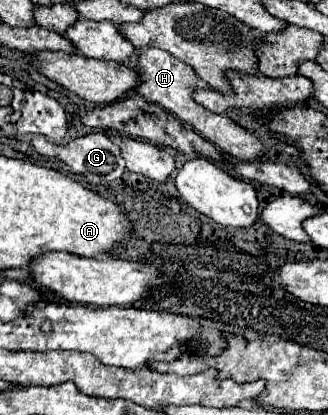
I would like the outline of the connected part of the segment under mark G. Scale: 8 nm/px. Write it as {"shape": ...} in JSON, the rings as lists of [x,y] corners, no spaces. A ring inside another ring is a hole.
{"shape":[[[91,132],[83,138],[75,138],[71,144],[67,146],[57,146],[49,140],[45,140],[43,136],[35,136],[33,138],[33,148],[41,154],[41,156],[49,156],[49,158],[55,158],[55,160],[61,160],[65,162],[73,174],[79,174],[79,176],[85,176],[85,180],[89,184],[111,184],[113,180],[121,178],[121,174],[125,172],[125,160],[121,160],[119,152],[117,152],[117,144],[113,144],[109,140],[107,134],[103,132]]]}

